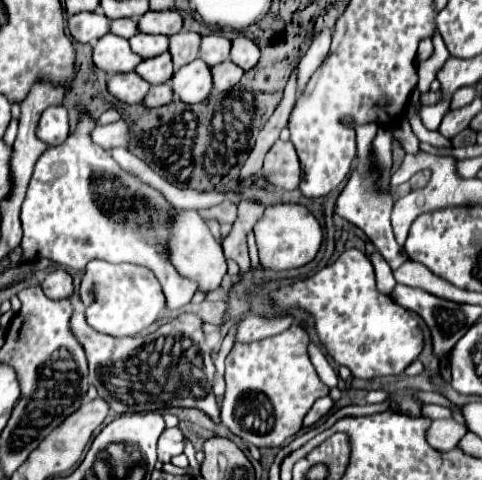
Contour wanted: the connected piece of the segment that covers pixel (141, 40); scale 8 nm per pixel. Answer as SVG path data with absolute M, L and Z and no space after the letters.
M135 34L131 40L131 50L141 54L143 58L153 58L163 52L169 52L169 38L167 36L153 36L153 34Z

